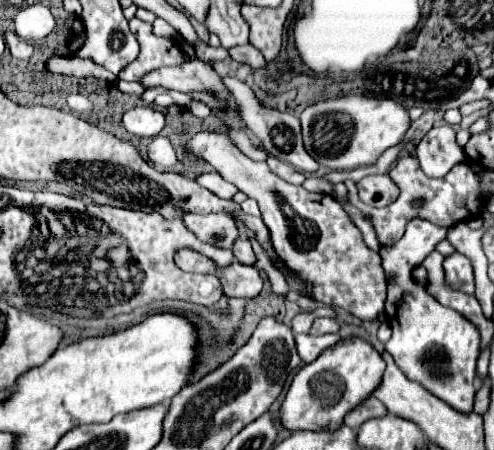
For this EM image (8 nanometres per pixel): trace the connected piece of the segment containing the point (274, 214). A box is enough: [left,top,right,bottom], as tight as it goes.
[186,132,386,320]

